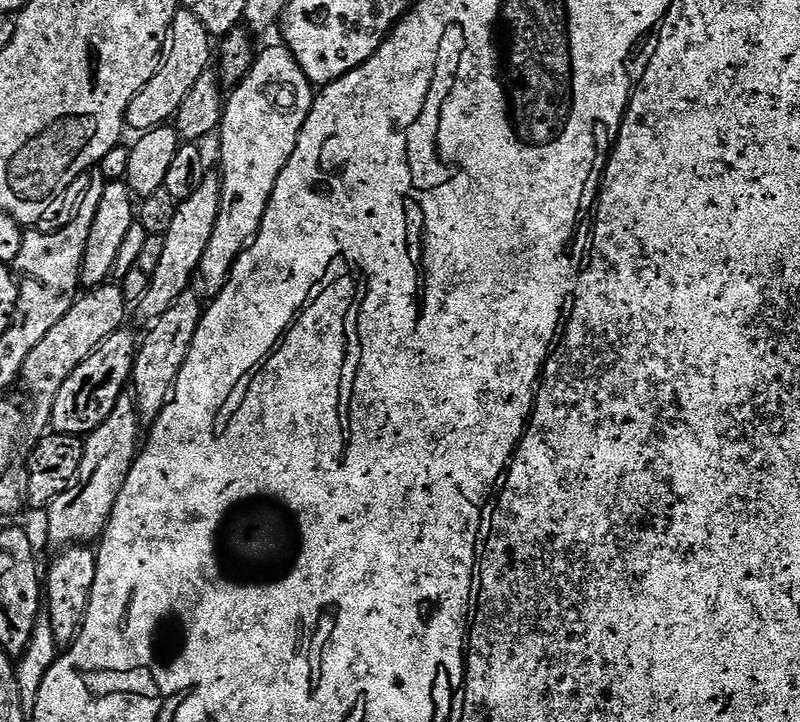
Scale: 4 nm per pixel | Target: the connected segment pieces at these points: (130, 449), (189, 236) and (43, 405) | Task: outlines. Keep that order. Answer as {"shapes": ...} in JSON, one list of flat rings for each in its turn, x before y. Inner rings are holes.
{"shapes":[[[123,394,110,416,86,436,85,454,75,484,46,508,50,543,59,546,88,544,99,541,104,535,104,527,112,517,114,502,118,502,118,494,136,461,140,431,142,425,136,412,135,395]],[[209,170,206,178,202,178,202,186,190,194,190,198,179,201,176,205,174,223,164,237,162,258,158,262,158,270,154,270,154,278,150,282,150,290,146,290,143,300,139,301,138,308,148,322,154,322,174,302,178,302,180,295,193,283,194,277,200,271,202,254,206,254,206,246,210,246,210,234,214,234,214,222,218,222,218,210,222,202,220,193,220,173]],[[105,282,96,288,89,288,83,294,77,295,74,306,66,310,66,314,53,328,46,333,46,338,30,350,30,358,20,371,19,383,24,384,28,396,32,399,30,408,30,424,36,428,47,429,51,425,51,412,55,396,66,378,70,378,74,370,82,365,96,350,110,338,119,328,125,327,130,302,124,296,123,287,119,283]]]}

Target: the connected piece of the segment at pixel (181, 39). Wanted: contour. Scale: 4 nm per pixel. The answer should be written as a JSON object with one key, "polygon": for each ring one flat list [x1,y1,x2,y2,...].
{"polygon":[[178,10,172,19,172,28,168,31,168,46,164,53,164,60,160,63,160,69,134,94,132,101,128,103,128,115,126,124,136,134,149,132,152,128,165,127,175,117,178,106,186,99,186,94,198,82,198,77,205,72,214,60,214,40,208,35,206,26,194,18,194,14]]}

